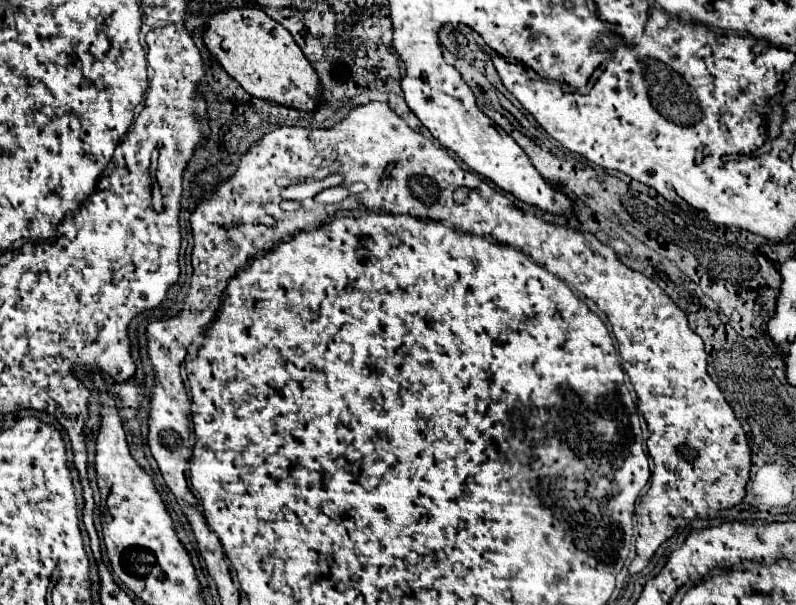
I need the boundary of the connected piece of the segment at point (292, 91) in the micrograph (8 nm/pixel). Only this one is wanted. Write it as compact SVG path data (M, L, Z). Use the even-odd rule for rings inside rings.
M235 7L235 9L227 9L221 13L215 13L205 27L203 33L203 43L209 49L209 53L213 55L213 59L253 97L259 99L267 99L267 101L275 101L287 107L295 107L299 111L313 111L317 105L317 93L319 93L319 77L313 71L311 63L305 59L305 55L301 53L301 49L297 47L297 43L293 41L293 37L285 31L285 27L281 27L277 21L273 21L271 17L265 15L265 11L259 9L251 9L251 7Z

